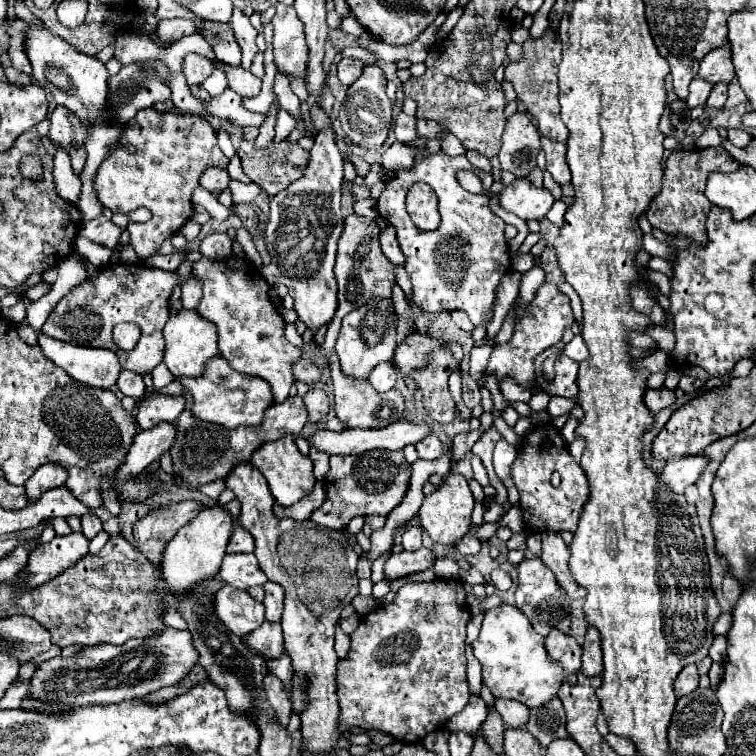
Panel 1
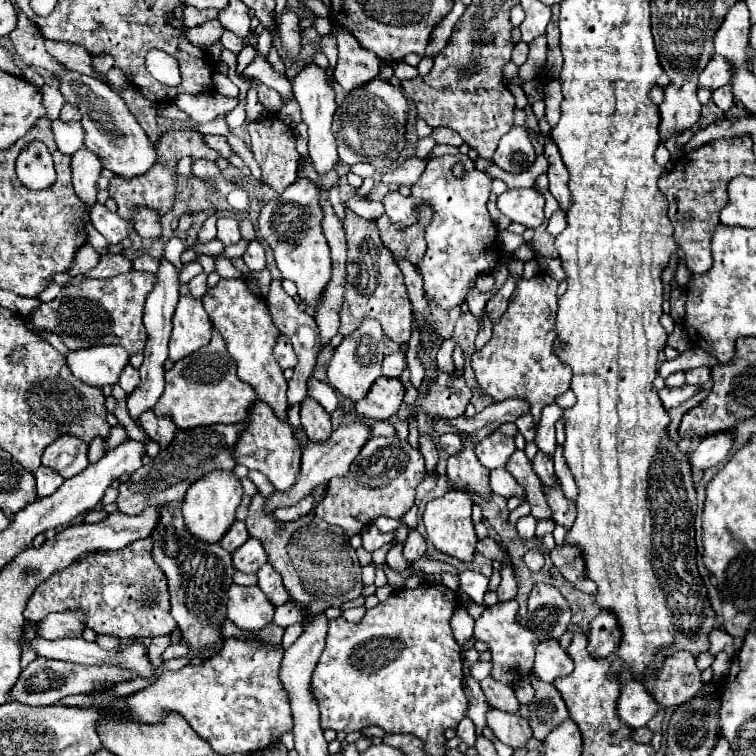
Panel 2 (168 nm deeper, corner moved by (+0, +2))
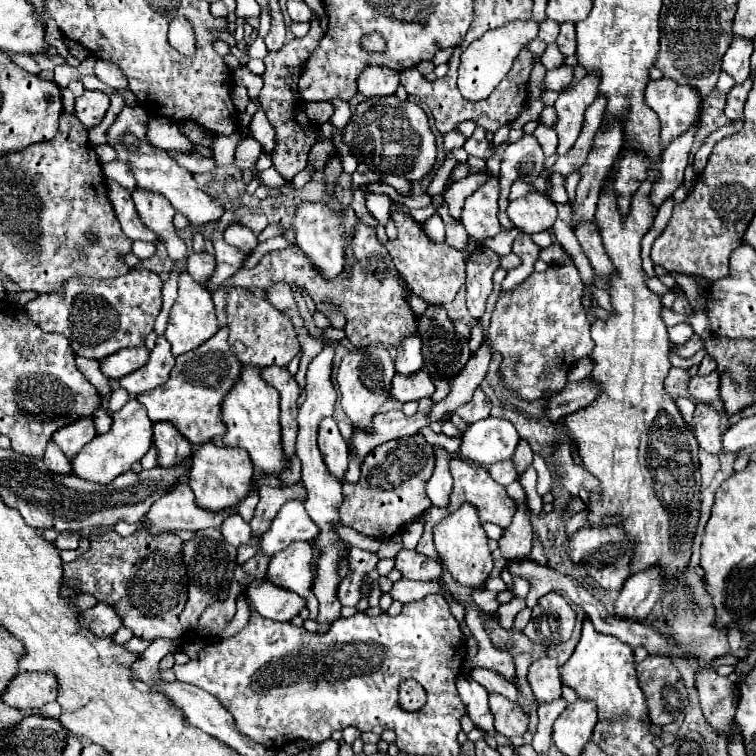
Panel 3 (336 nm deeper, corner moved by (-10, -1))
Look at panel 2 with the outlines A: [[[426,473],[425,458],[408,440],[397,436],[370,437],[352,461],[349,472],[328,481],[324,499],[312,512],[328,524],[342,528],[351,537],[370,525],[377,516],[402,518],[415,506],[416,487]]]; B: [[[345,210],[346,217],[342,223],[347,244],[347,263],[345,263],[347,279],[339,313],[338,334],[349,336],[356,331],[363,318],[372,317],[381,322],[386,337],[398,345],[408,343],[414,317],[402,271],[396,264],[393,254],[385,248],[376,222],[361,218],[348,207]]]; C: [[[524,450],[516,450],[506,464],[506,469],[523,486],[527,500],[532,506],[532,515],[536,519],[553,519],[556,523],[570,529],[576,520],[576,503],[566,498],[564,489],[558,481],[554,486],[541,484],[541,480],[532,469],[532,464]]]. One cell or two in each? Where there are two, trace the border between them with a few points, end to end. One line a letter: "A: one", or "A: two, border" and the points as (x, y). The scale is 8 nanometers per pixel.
A: one
B: one
C: two, border (541, 484), (542, 493), (553, 518)

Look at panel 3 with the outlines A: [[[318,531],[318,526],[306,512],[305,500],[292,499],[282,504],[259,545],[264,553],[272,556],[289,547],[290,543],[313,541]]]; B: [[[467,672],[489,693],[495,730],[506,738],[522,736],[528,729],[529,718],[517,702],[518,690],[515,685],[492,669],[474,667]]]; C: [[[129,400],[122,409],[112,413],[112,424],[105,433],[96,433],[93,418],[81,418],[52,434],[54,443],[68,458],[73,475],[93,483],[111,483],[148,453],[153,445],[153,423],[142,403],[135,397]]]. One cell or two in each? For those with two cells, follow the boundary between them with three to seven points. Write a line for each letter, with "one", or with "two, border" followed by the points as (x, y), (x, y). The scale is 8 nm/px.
A: one
B: two, border (489, 694), (499, 693), (516, 702)
C: two, border (96, 433), (83, 447), (69, 460)

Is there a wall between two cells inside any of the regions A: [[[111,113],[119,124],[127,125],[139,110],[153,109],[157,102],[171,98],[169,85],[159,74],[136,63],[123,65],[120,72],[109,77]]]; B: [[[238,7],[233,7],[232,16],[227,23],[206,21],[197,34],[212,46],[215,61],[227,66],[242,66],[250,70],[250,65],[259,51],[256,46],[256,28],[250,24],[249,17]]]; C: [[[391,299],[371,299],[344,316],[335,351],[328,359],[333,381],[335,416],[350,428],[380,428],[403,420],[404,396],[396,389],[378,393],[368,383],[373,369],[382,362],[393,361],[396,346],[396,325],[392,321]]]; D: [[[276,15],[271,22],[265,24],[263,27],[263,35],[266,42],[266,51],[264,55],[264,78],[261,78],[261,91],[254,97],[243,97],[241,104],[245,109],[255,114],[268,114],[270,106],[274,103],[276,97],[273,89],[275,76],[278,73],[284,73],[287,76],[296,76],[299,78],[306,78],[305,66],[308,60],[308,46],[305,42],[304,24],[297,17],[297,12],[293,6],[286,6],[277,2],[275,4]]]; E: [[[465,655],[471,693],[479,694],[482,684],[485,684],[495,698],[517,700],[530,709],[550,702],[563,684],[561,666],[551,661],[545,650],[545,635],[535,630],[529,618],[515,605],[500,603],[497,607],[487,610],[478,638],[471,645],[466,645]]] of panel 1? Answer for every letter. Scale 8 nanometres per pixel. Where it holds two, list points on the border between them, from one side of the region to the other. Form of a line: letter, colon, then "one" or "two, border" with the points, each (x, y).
A: one
B: two, border (227, 22), (232, 30), (233, 38), (239, 47), (241, 64)
C: two, border (335, 350), (338, 356), (340, 371), (350, 379), (366, 381)
D: two, border (271, 22), (273, 28), (273, 61), (279, 72)
E: two, border (471, 645), (473, 655), (481, 666), (480, 674), (483, 683)

